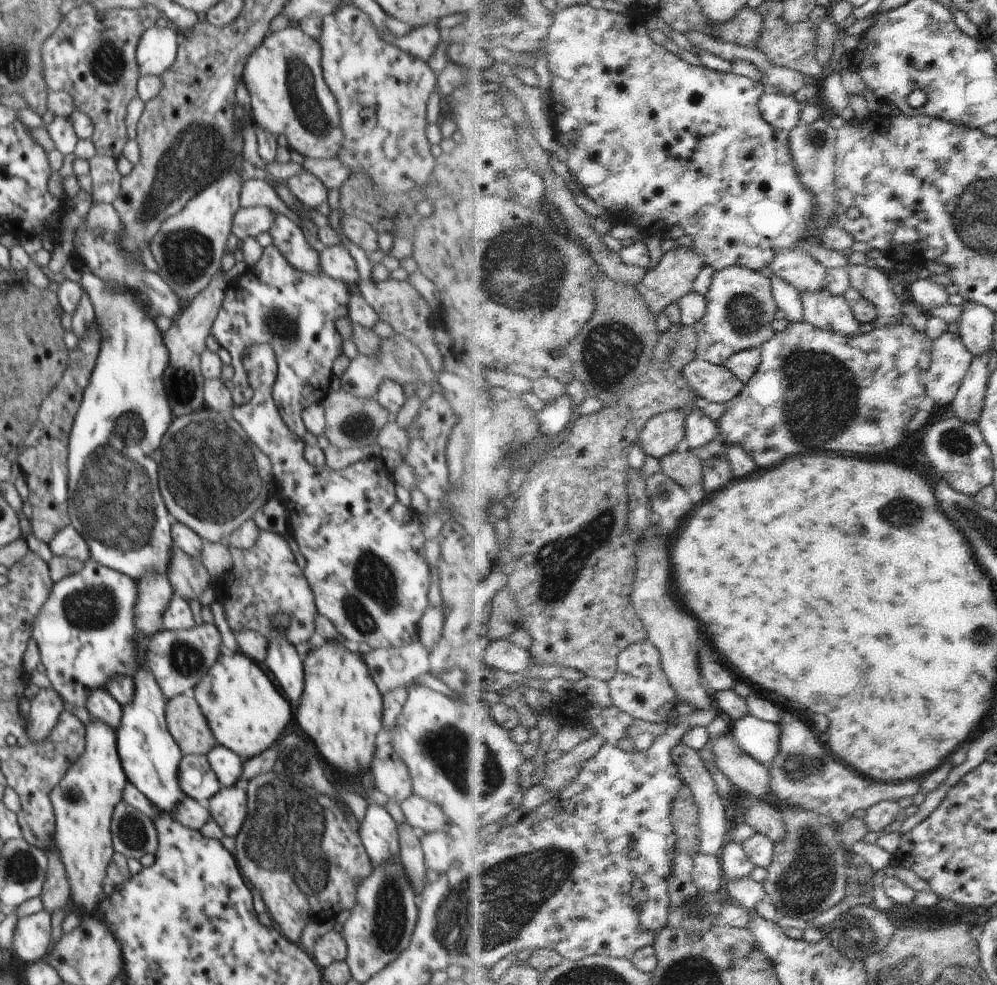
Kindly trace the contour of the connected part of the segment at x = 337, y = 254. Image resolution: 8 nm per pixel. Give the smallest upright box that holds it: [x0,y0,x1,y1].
[319,244,360,285]

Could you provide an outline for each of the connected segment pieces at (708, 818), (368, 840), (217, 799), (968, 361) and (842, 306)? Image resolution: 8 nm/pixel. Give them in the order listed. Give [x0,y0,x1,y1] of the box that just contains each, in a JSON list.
[[673,743,732,855],[358,802,399,867],[208,785,247,837],[930,331,974,406],[801,287,860,335]]

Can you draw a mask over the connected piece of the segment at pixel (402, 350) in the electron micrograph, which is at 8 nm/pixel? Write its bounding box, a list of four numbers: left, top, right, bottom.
[335,334,437,399]

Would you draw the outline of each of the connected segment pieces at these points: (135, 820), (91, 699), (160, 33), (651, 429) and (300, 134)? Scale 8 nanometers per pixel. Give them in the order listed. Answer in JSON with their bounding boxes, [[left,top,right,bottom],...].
[[111,800,158,860],[85,689,123,731],[136,26,181,77],[640,409,688,459],[242,25,344,159]]

